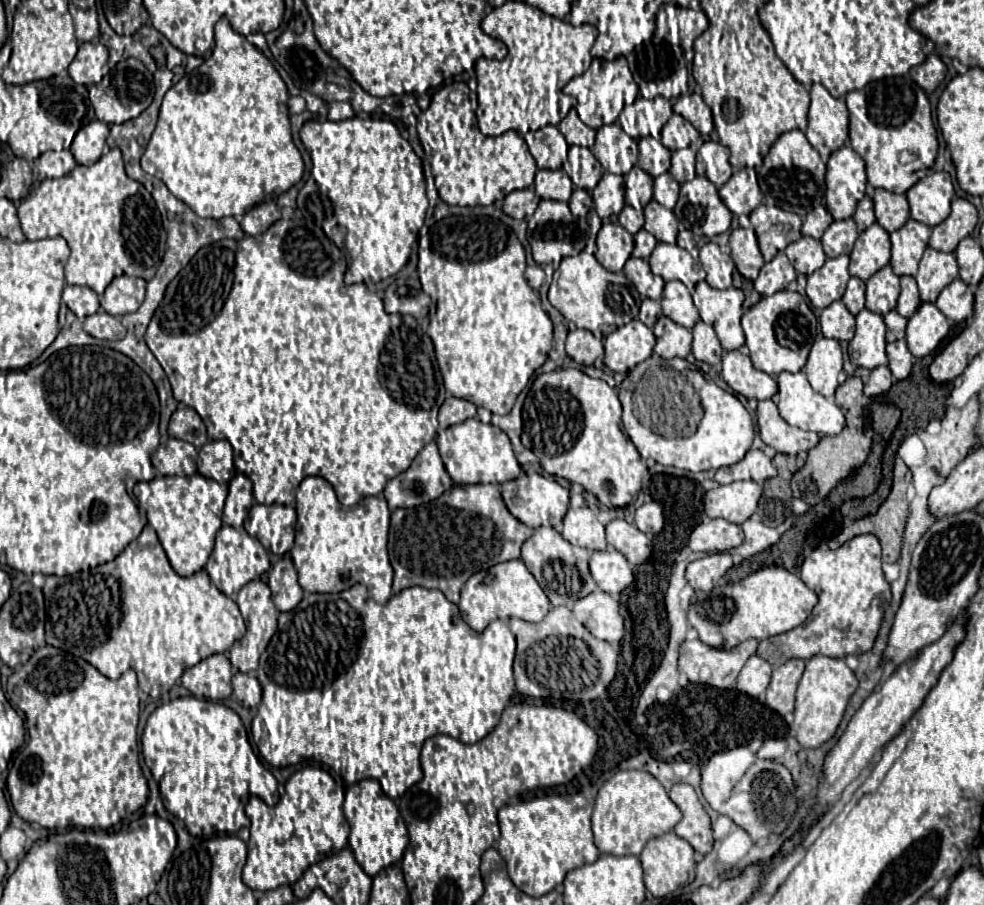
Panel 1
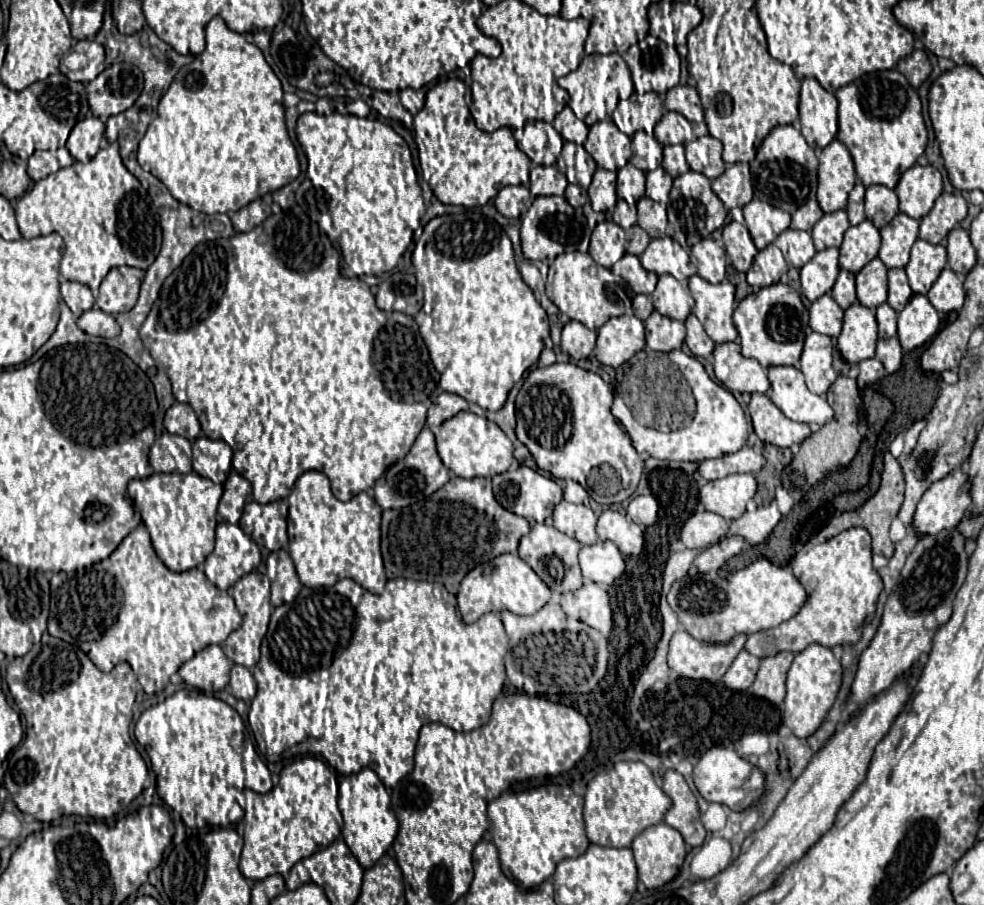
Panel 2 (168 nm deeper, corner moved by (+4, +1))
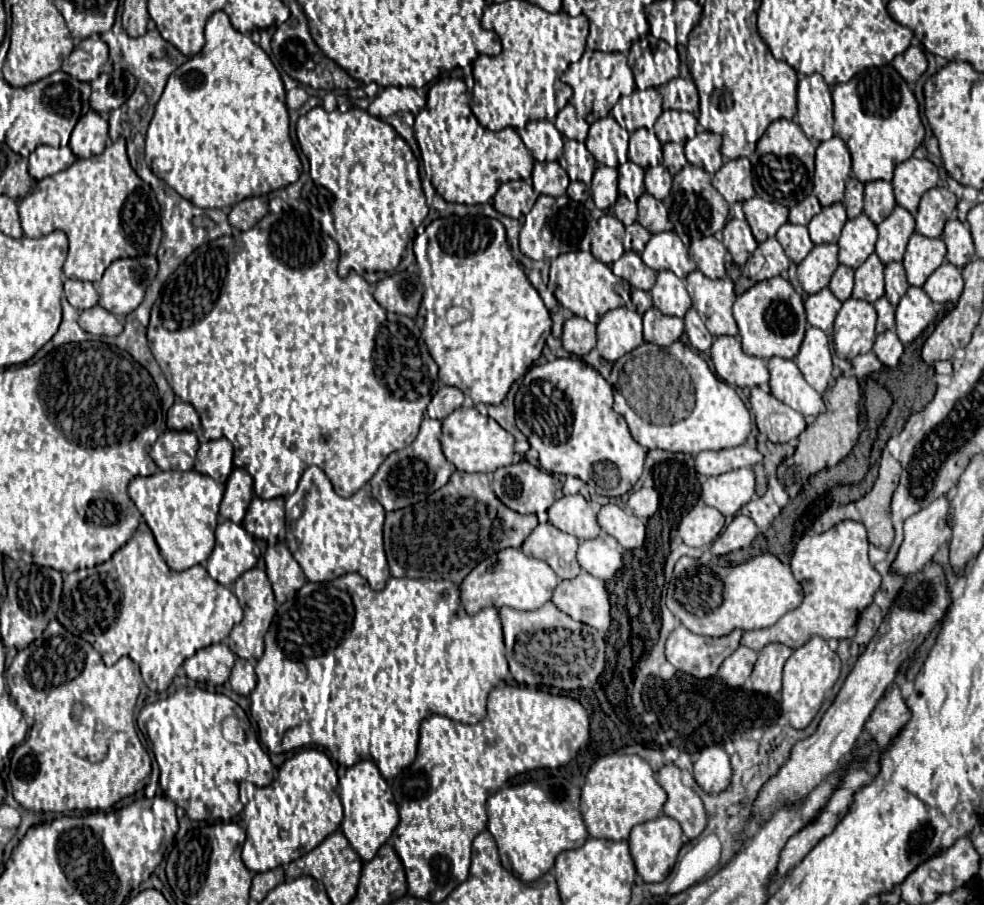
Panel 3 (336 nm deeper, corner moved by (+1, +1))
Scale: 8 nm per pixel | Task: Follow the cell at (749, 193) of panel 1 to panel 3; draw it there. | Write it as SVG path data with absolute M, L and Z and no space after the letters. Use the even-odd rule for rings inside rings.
M747 158L727 160L721 170L713 176L713 186L719 190L719 194L729 202L745 202L753 198L753 170Z

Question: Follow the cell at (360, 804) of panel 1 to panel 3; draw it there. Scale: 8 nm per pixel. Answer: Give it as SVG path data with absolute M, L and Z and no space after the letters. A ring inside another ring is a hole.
M361 760L355 766L347 768L345 776L339 780L339 798L345 810L345 818L341 822L341 830L353 850L361 856L363 862L373 860L377 850L389 840L393 830L399 824L397 806L391 794L391 788L379 774L377 766L371 760Z

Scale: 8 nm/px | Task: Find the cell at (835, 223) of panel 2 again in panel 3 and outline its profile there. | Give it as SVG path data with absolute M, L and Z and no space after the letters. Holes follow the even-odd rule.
M841 202L823 208L821 216L815 216L807 224L813 244L837 242L839 236L841 236L843 226L845 226L845 222L847 222L847 214L845 214L845 206Z

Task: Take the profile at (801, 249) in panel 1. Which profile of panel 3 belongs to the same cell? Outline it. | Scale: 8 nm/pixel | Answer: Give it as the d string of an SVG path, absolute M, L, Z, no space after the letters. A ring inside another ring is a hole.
M787 222L779 228L777 240L783 246L787 258L793 260L795 264L799 264L813 250L813 242L811 242L805 226L795 226L795 224Z

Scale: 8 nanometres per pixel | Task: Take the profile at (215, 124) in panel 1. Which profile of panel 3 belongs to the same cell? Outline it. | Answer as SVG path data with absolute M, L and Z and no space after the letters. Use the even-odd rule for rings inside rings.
M215 12L207 26L205 26L205 40L207 44L203 46L203 50L199 54L195 54L193 58L189 58L185 64L181 64L167 80L167 86L155 106L155 116L149 124L147 130L147 138L145 138L144 159L147 160L147 166L165 182L169 184L179 196L191 200L195 206L199 208L227 208L233 206L239 200L245 200L249 196L261 196L261 194L269 194L271 190L279 190L285 188L293 182L297 182L299 174L301 174L301 160L299 154L291 142L289 136L289 114L287 114L287 106L285 103L286 90L283 88L283 80L277 72L277 68L273 66L273 62L269 60L269 56L247 36L237 32L231 22L229 16L225 12Z

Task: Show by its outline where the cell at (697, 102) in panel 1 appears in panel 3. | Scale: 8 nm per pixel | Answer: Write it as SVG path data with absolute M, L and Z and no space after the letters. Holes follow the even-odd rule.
M673 78L669 84L659 88L663 96L663 110L681 110L681 112L699 112L699 94L693 80Z

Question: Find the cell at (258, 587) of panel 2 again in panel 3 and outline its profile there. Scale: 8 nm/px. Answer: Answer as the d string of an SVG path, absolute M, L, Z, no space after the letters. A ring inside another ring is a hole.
M251 568L247 570L245 574L241 574L237 578L237 582L233 584L233 592L245 612L243 620L231 630L229 634L229 640L227 640L227 646L231 648L231 652L235 652L239 658L245 658L245 660L259 660L263 656L263 636L265 632L269 630L269 624L275 616L275 610L277 610L277 604L275 604L275 596L273 596L273 590L271 590L271 584L269 584L269 578L265 574L265 570L261 568Z

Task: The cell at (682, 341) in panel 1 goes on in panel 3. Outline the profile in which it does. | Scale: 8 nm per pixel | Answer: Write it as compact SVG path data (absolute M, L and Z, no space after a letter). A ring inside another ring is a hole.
M649 308L643 316L643 336L645 342L657 346L671 346L683 334L683 320L675 316L665 316L657 308Z

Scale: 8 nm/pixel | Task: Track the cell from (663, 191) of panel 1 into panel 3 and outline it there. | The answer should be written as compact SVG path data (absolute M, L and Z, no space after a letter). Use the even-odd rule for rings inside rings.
M665 166L645 170L645 188L657 200L663 200L663 198L669 196L671 182L673 182L673 176L667 172Z

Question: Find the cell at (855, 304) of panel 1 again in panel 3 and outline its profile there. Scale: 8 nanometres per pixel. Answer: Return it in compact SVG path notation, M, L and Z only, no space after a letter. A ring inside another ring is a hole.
M841 264L841 266L837 268L837 272L833 274L833 278L831 278L829 288L831 288L831 292L833 292L841 302L845 302L847 298L851 298L851 292L853 292L853 280L855 280L853 274L855 274L853 268Z

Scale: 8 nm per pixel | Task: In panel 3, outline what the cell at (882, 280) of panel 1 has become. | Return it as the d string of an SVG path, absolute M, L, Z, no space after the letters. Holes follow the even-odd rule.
M871 254L857 270L855 270L855 288L853 288L853 298L865 300L865 302L875 302L881 296L885 296L883 288L883 270L885 266L877 258L877 254Z

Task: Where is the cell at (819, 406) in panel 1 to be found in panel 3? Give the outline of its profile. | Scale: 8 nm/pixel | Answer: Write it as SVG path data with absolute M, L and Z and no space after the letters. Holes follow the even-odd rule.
M771 358L769 372L771 372L771 382L769 382L771 394L789 408L797 410L803 416L819 416L827 410L823 394L815 392L807 384L807 380L803 378L801 370L793 360Z

